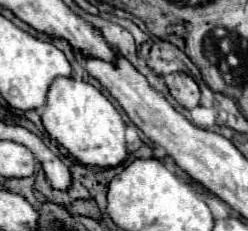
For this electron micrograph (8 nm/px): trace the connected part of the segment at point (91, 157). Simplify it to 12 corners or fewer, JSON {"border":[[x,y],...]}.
{"border":[[54,78],[42,112],[78,162],[128,156],[120,112],[82,78]]}

